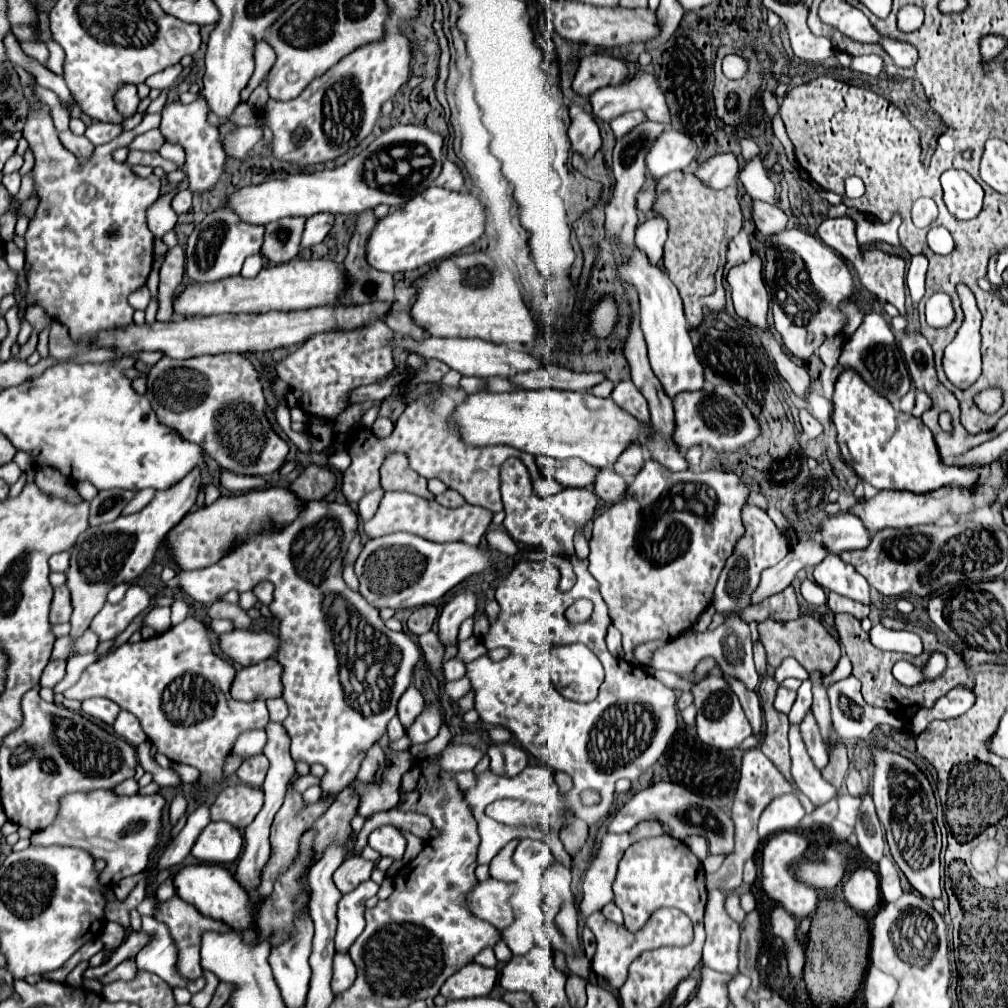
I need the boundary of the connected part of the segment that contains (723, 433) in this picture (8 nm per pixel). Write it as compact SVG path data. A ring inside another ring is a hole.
M718 385L712 393L706 391L686 391L678 393L674 399L674 443L682 453L694 445L708 445L716 453L732 453L762 435L762 427L748 405L732 391L730 385Z

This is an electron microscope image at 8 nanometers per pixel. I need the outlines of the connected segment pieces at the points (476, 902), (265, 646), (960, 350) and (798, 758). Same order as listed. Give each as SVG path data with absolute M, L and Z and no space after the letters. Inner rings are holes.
M482 881L476 883L476 889L472 889L470 905L476 915L488 923L492 923L496 929L506 929L514 921L514 911L508 903L510 895L514 893L514 885L502 883L502 881Z
M236 629L220 635L220 647L232 661L248 667L274 657L280 649L280 637L266 631L256 633L252 629Z
M964 285L957 286L961 306L966 315L956 339L944 351L944 371L946 377L960 389L968 389L982 372L981 335L982 313L978 309L976 297Z
M790 727L790 757L792 757L792 779L798 785L798 789L816 805L824 805L832 797L836 797L836 789L822 779L820 771L812 765L804 741L800 737L798 727Z

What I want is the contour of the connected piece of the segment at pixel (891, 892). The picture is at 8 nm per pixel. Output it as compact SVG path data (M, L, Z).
M882 857L882 861L878 863L878 873L880 873L880 891L882 891L882 897L886 903L890 901L896 901L902 897L902 887L900 887L900 869L898 865L888 859L888 857Z

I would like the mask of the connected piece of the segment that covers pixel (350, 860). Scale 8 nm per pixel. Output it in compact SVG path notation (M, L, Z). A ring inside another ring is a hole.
M354 855L354 857L346 857L346 861L336 869L334 873L334 881L336 881L336 887L342 891L342 893L350 893L352 889L356 889L360 883L368 881L370 875L372 875L372 869L374 869L374 863L360 857L360 855Z

